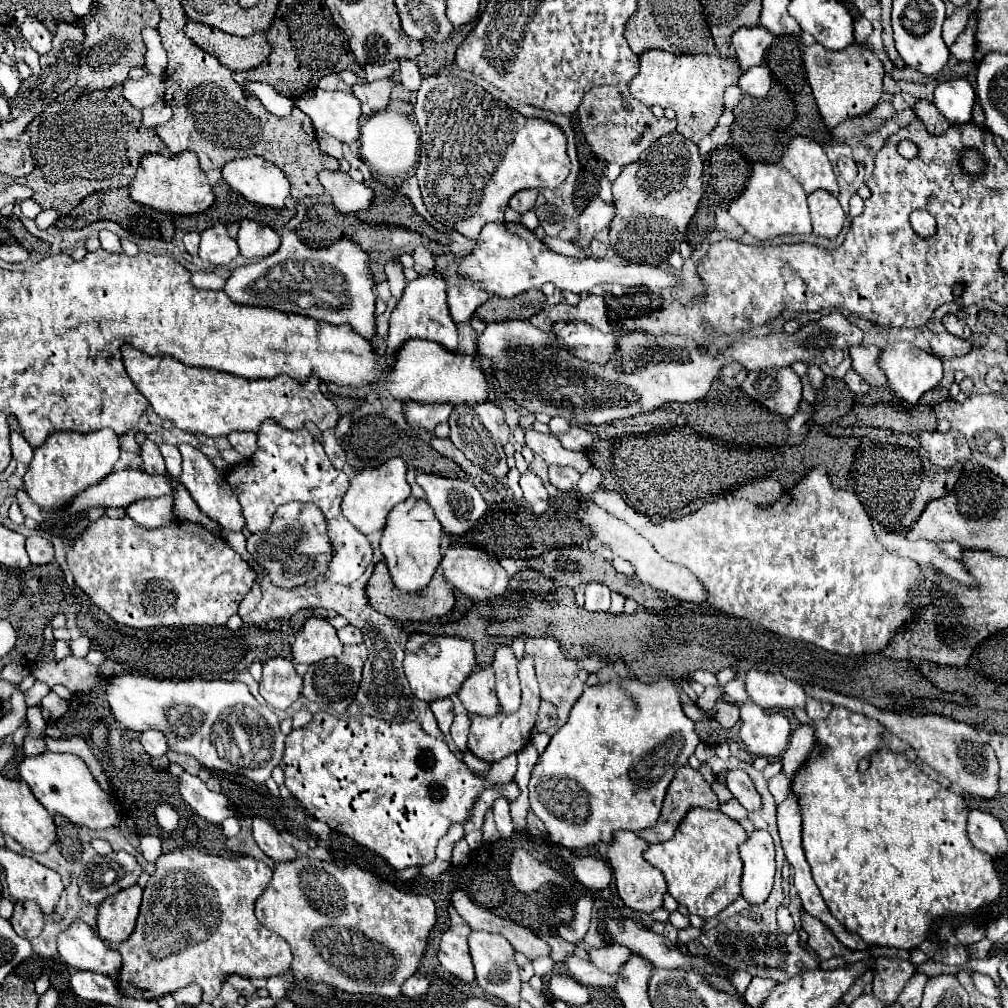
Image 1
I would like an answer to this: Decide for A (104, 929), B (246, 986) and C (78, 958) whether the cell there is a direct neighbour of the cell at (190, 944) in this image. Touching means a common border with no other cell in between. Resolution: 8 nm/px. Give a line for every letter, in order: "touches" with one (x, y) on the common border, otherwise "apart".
A: touches (135, 922)
B: touches (239, 975)
C: touches (122, 962)

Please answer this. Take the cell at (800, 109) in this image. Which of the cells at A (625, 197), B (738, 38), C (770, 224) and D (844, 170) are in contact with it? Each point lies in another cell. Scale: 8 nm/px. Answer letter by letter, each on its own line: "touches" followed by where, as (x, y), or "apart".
A: touches (701, 181)
B: touches (767, 49)
C: touches (748, 178)
D: apart

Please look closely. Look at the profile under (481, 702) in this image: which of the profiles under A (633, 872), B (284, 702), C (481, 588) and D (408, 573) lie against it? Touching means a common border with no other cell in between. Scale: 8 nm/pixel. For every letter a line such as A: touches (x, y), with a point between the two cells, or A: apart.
A: apart
B: apart
C: apart
D: apart

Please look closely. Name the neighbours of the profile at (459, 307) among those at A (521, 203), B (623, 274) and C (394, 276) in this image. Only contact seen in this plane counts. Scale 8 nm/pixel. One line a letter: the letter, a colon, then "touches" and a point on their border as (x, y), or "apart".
A: apart
B: touches (481, 287)
C: apart

